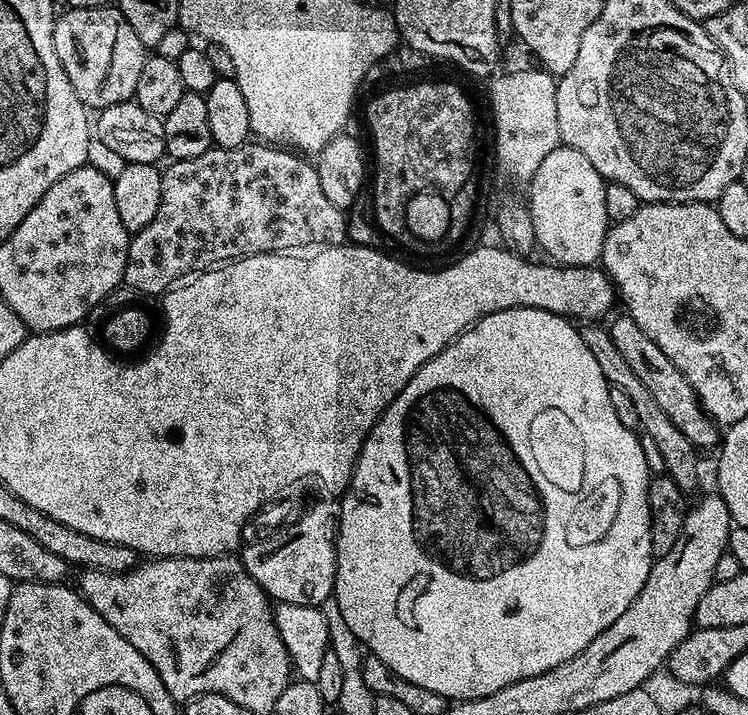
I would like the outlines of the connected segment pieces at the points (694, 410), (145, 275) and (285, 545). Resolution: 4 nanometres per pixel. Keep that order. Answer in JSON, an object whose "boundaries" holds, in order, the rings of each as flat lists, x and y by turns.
{"boundaries":[[[627,314,615,316,611,317,612,324,607,325,608,334,618,348,618,352,622,354,622,358,626,358,627,365,634,370,635,377,650,390,651,397,658,402,666,417,674,422,674,426,690,440,697,450,712,447,715,449,722,440,721,429,701,406,700,399,696,397,690,382,686,382,682,370,678,370,678,366,674,366,674,362,670,362,670,358,662,354,662,350,658,350,658,345,650,342,650,338,637,326,632,316]],[[249,142,237,148,214,146,206,154,198,154,198,158,172,160,169,165,162,172,162,202,158,202,154,222,128,241,124,284,141,297,163,297,181,282,209,268,247,256,275,252,305,260,345,243,348,234,345,213,322,194,315,163,295,151,268,142]],[[316,504,277,536,256,540,253,544,245,543,242,548,244,568,273,601,311,608,323,606,336,586,337,531,337,505]]]}

